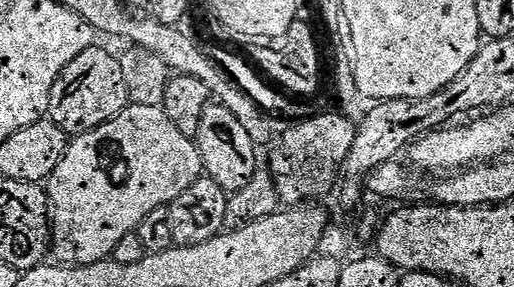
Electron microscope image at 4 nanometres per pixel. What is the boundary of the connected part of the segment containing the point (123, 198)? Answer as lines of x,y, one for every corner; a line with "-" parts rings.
127,105
126,109
121,110
112,120
108,120
102,126
97,126
95,130
90,130
86,134
77,135
67,145
60,164
56,164
56,168
50,174
48,179
48,199
52,215
53,257
55,254
58,257
55,259
67,266
87,266
88,264
107,261
113,255
116,244
120,240
124,240
124,236
135,233
140,220
144,220
144,216
148,216
148,212
152,212
161,206
169,206
170,203
176,200
176,196
180,196
180,192
187,190
198,178
203,177
203,174
201,154
195,146
195,139
184,136
184,132
180,132
180,128
176,128
176,124
172,124
172,120
168,120
168,116
162,111
161,106

